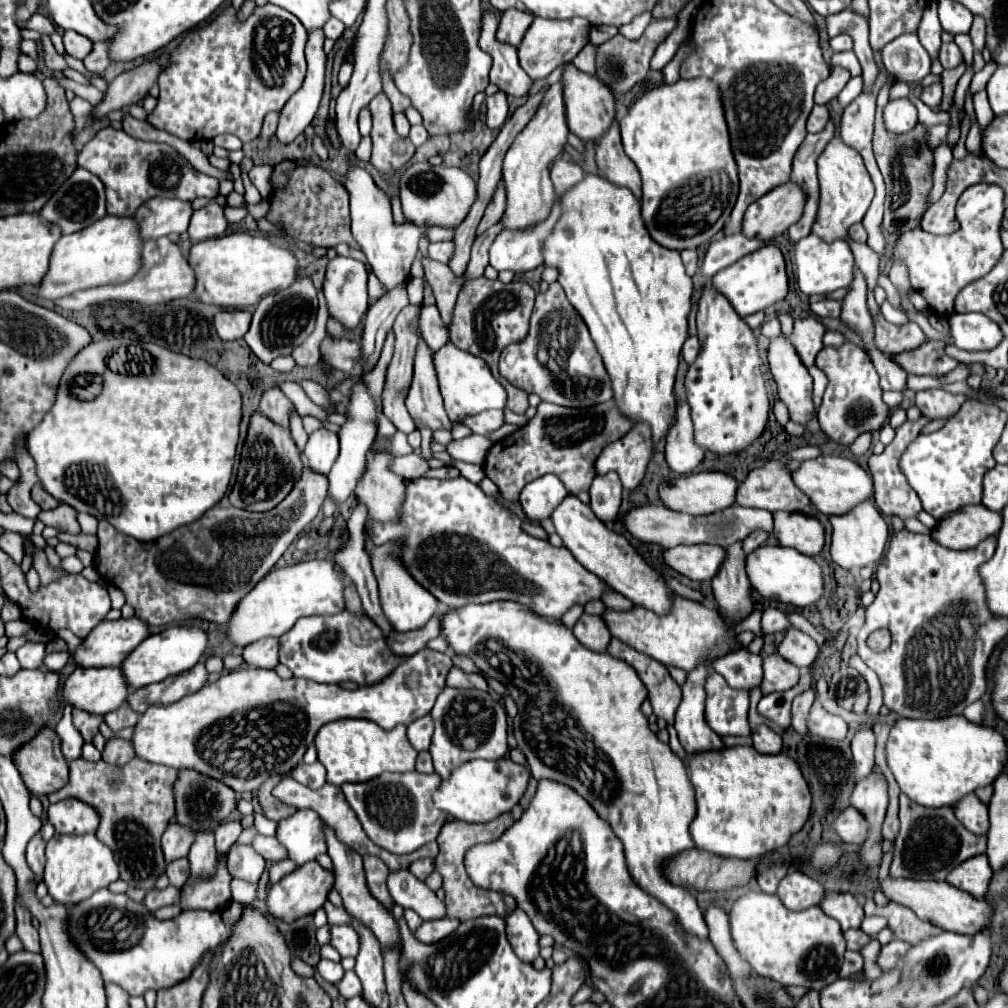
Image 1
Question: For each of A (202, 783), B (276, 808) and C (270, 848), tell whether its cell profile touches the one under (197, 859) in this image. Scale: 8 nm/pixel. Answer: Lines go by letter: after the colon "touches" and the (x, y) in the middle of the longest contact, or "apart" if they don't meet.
A: touches (203, 830)
B: apart
C: apart

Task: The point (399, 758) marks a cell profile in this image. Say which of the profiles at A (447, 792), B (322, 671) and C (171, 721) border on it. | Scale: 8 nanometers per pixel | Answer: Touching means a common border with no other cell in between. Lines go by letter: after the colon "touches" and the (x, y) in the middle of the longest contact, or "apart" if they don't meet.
A: apart
B: apart
C: touches (359, 718)

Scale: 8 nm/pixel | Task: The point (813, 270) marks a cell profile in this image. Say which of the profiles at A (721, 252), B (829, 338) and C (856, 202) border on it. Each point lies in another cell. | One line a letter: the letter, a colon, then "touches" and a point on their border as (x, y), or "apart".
A: apart
B: apart
C: touches (826, 240)

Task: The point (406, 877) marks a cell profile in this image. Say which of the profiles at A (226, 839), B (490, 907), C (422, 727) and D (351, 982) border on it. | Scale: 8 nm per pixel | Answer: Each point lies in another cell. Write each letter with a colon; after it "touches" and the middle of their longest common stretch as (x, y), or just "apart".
A: apart
B: touches (445, 908)
C: apart
D: apart

